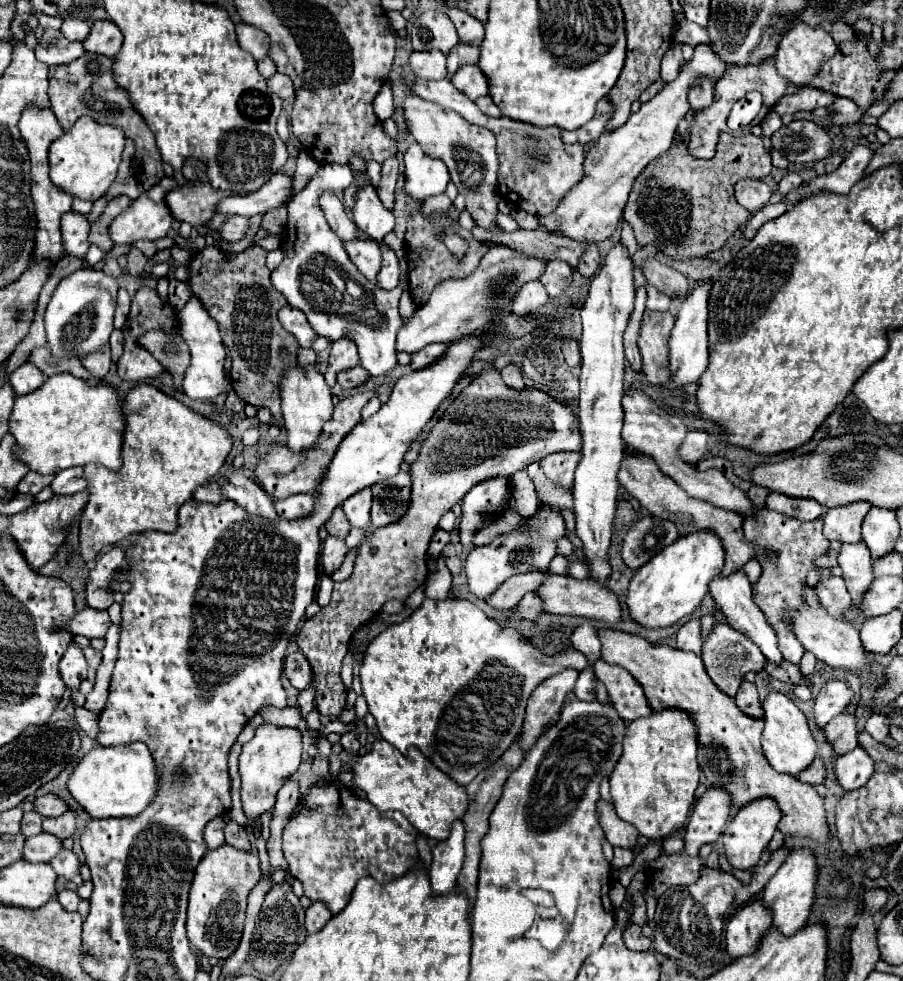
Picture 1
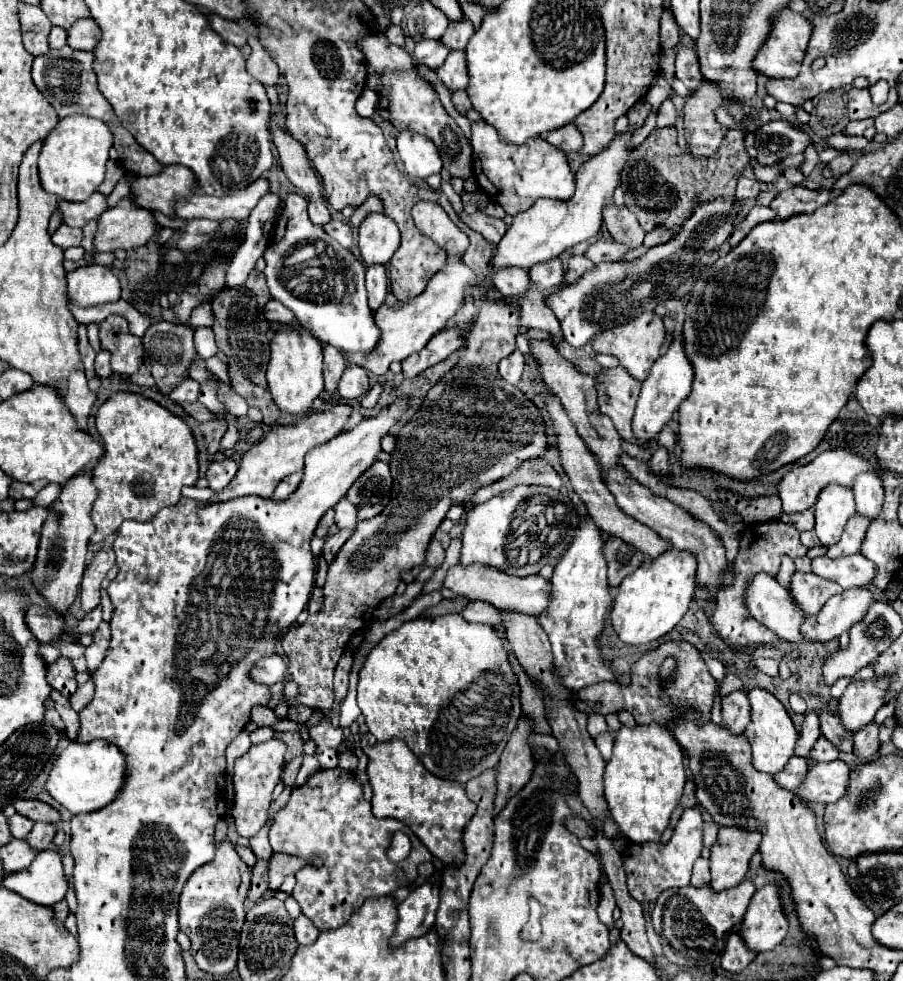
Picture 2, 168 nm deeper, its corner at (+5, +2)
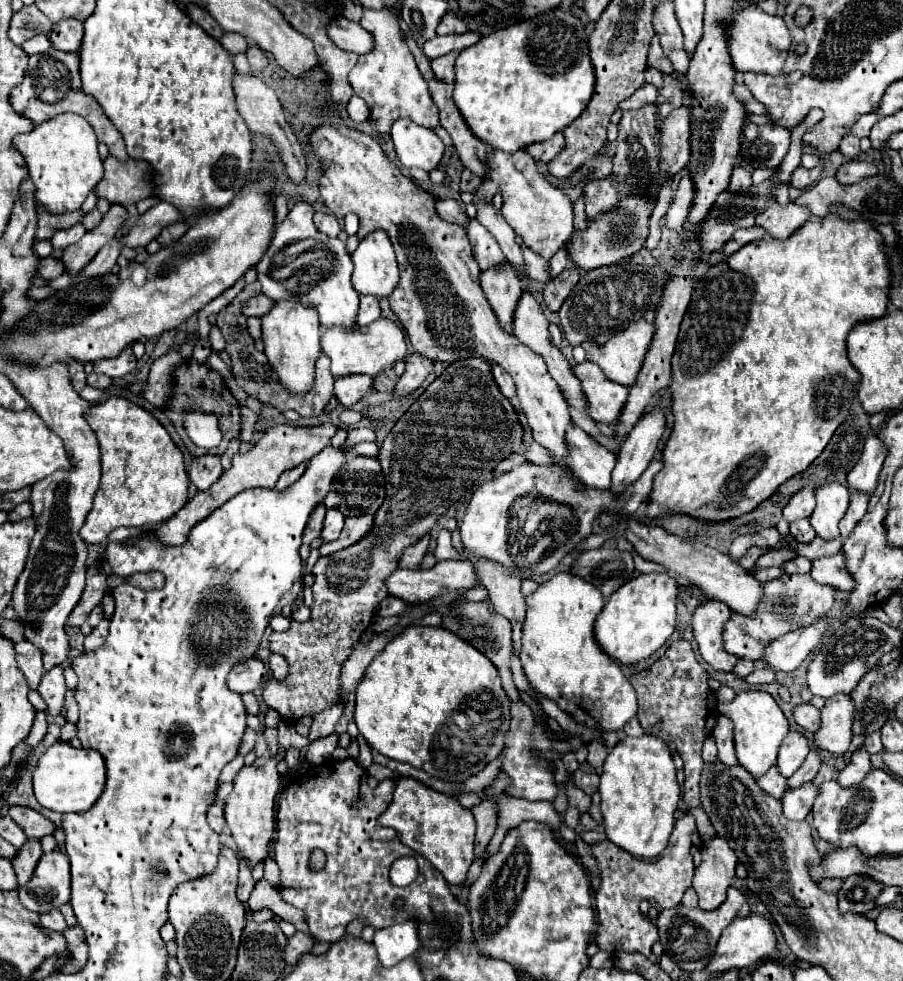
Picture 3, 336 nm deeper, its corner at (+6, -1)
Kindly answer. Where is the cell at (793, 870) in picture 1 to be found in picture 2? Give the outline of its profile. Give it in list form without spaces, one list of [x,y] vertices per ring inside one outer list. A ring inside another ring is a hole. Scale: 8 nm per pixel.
[[[773,884],[763,886],[751,898],[751,904],[737,930],[751,952],[769,952],[787,936],[787,918],[781,910],[779,892]]]

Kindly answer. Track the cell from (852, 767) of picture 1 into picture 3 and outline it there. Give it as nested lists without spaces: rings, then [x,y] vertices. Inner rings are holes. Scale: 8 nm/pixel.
[[[808,781],[796,789],[788,789],[786,795],[782,797],[782,807],[784,807],[784,815],[792,821],[802,821],[808,817],[808,813],[812,811],[814,799],[818,797],[820,787],[814,781]]]

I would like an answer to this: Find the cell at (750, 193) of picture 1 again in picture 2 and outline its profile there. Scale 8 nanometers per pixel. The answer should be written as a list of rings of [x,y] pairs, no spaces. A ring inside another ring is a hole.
[[[739,176],[737,180],[737,188],[735,188],[735,198],[739,200],[751,200],[751,198],[757,198],[759,194],[759,182],[751,176]]]

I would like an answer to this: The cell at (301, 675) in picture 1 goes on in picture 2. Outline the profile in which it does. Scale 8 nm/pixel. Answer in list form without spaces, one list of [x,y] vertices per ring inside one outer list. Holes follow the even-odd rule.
[[[277,654],[261,658],[249,670],[249,678],[253,682],[265,684],[265,686],[271,686],[271,684],[275,684],[279,680],[285,680],[285,676],[287,676],[287,662]]]

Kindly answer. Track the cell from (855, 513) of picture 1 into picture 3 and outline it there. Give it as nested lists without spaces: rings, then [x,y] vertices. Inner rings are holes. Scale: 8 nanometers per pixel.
[[[828,483],[816,489],[816,509],[810,515],[810,525],[822,539],[840,535],[838,523],[850,505],[850,491],[842,483]]]

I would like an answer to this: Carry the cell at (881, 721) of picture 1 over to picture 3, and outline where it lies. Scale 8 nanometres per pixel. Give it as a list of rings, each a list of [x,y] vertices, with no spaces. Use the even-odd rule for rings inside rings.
[[[860,747],[860,749],[856,749],[856,751],[852,753],[848,765],[840,771],[838,783],[840,783],[842,787],[858,785],[858,781],[862,781],[862,779],[866,777],[866,773],[870,771],[870,767],[872,767],[872,765],[870,765],[870,753],[868,753],[864,747]]]

